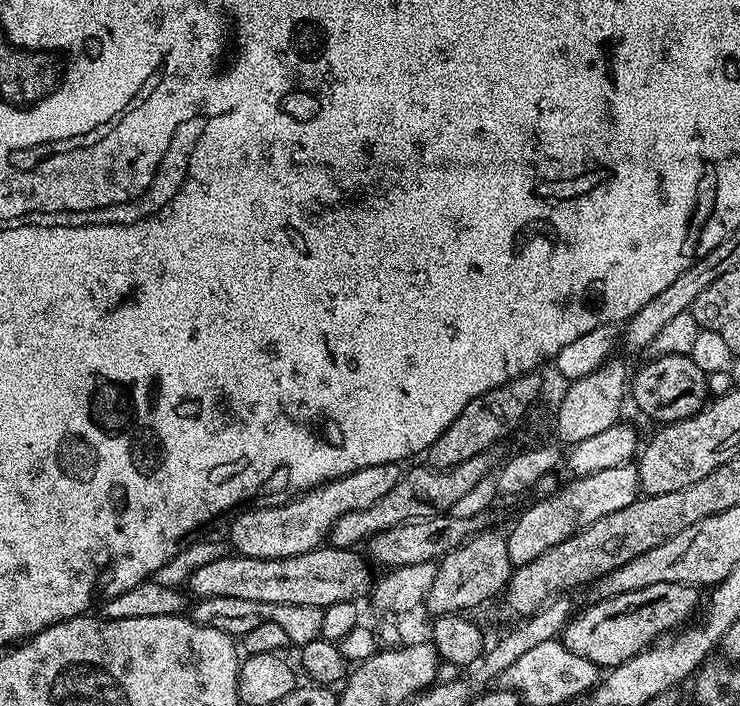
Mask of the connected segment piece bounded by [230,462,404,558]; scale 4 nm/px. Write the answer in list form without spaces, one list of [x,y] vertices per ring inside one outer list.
[[[398,462],[362,467],[301,493],[278,507],[245,509],[234,518],[237,519],[230,528],[230,538],[235,546],[233,549],[239,555],[248,557],[292,557],[306,553],[327,539],[333,522],[338,518],[354,510],[368,509],[374,502],[384,498],[398,484],[403,473],[403,467]]]

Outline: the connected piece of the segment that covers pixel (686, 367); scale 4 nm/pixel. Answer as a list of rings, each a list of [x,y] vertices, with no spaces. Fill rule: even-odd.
[[[670,353],[657,355],[653,359],[630,376],[630,400],[640,407],[641,414],[657,420],[657,425],[663,426],[701,412],[710,400],[708,377],[698,370],[698,366],[694,366],[691,355]]]

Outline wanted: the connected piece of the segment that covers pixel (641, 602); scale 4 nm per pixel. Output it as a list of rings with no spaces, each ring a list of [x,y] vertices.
[[[657,582],[655,586],[642,586],[642,590],[630,590],[630,594],[618,594],[605,600],[597,599],[596,604],[590,605],[585,612],[579,611],[568,621],[562,633],[562,642],[574,654],[594,662],[601,669],[614,669],[644,648],[649,648],[661,636],[679,629],[696,608],[696,592],[697,589],[690,584]]]

